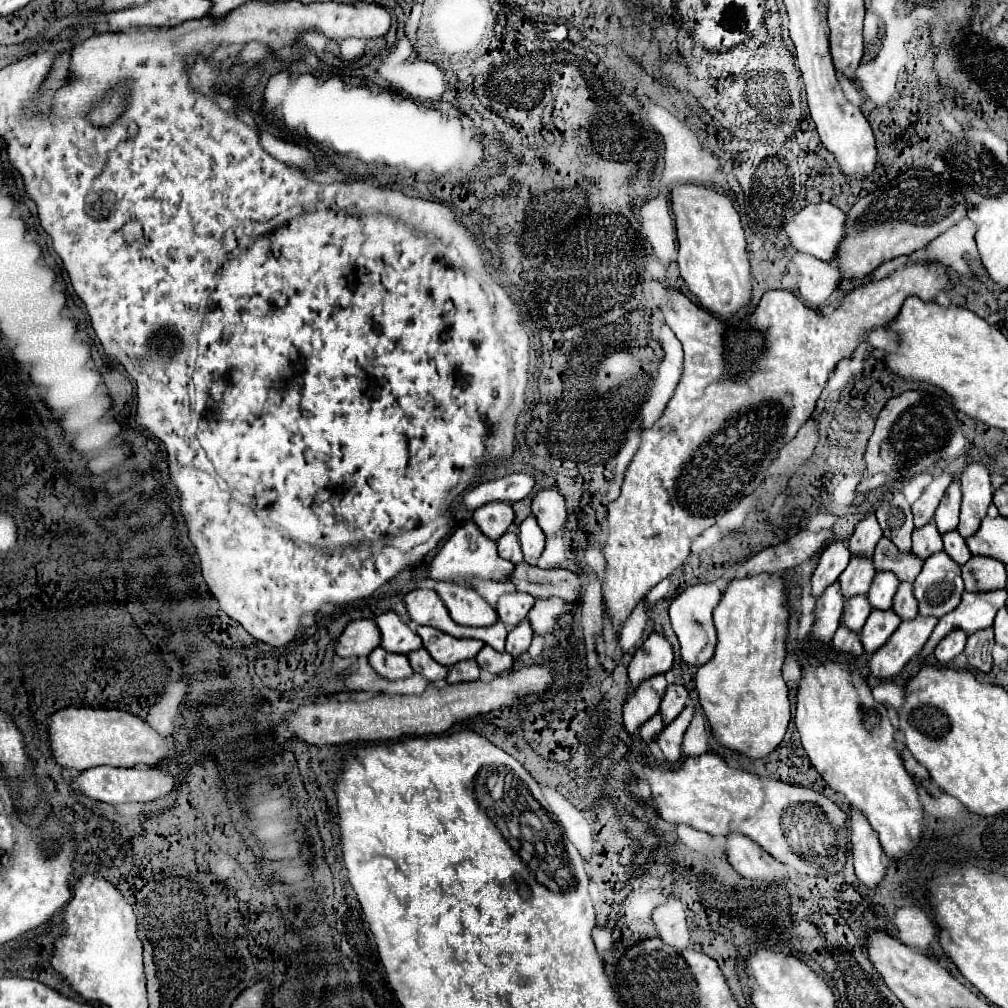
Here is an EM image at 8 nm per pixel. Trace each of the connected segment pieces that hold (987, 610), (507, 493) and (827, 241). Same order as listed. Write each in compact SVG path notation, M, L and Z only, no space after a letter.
M1006 590L964 592L958 608L938 620L938 624L936 624L928 644L922 648L920 656L928 656L936 648L936 644L954 628L960 628L970 634L970 632L992 626L994 616L1004 606L1004 602L1006 602Z
M510 474L498 480L482 482L474 488L470 488L462 496L462 506L468 512L474 512L482 504L494 502L494 500L504 500L504 502L516 502L526 498L534 488L534 478L530 474Z
M820 202L804 206L784 230L798 252L832 262L836 246L844 236L844 220L846 214L840 208Z

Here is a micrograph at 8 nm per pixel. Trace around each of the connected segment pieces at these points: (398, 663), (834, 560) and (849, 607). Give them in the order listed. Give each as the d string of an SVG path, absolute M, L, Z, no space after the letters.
M378 646L378 648L368 656L368 660L370 660L372 668L374 668L380 676L384 676L384 678L388 678L388 680L410 678L410 676L414 674L408 656L386 652L382 646Z
M844 540L830 542L822 550L820 562L818 562L818 566L816 566L814 574L812 574L812 594L820 596L826 586L830 586L832 582L836 582L838 576L848 566L850 558L852 558L852 552L848 550L848 544Z
M866 594L852 596L852 600L846 600L846 604L844 604L842 622L848 624L848 628L852 628L854 632L858 632L864 626L870 610L872 610L872 606L868 604L868 596Z

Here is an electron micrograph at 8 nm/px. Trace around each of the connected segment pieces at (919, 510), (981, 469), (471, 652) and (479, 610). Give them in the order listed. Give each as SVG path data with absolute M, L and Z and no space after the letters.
M940 472L938 476L934 476L934 480L930 482L930 486L922 492L922 496L912 504L912 512L914 512L914 524L916 528L928 524L934 518L934 512L938 508L940 498L944 496L946 488L952 482L952 474L950 472Z
M968 464L968 468L960 478L960 488L962 488L962 512L960 512L958 532L964 538L968 538L976 534L992 502L992 484L986 466Z
M418 626L416 632L422 638L424 648L430 652L430 656L442 666L454 666L460 660L476 658L476 654L484 646L480 640L454 638L432 626Z
M432 582L430 586L442 598L454 622L462 626L490 626L498 622L496 610L474 588L456 582Z

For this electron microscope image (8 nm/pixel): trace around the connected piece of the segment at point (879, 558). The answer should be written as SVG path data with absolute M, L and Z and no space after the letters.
M880 538L874 550L874 564L876 570L890 570L900 580L914 582L914 578L920 574L924 560L916 556L914 552L900 552L890 538Z

